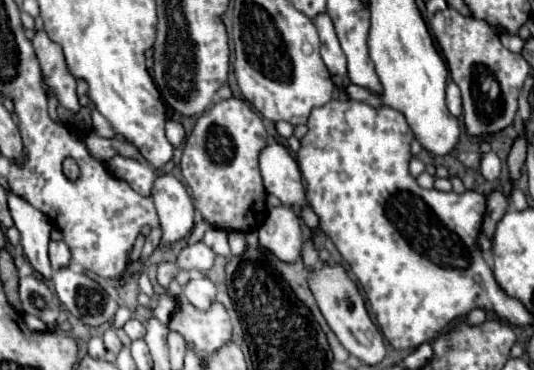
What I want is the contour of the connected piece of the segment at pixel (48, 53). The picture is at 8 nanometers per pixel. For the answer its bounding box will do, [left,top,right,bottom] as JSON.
[33,29,81,113]

